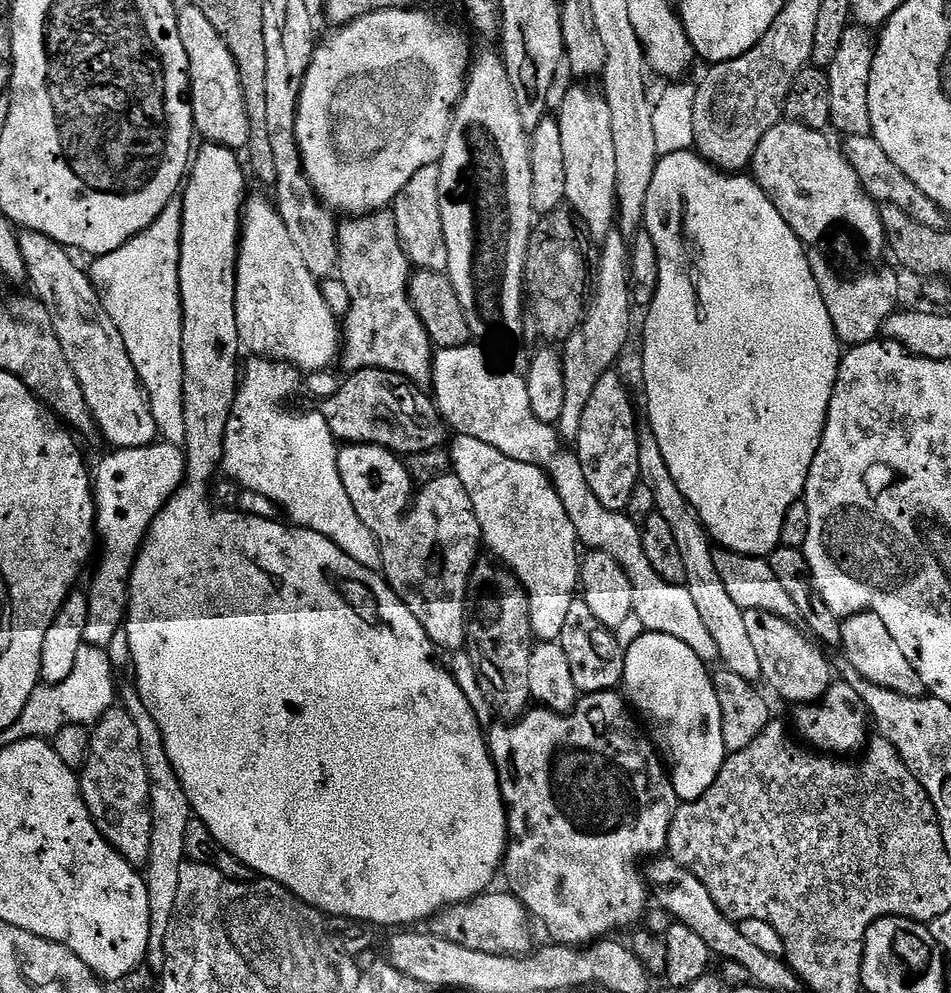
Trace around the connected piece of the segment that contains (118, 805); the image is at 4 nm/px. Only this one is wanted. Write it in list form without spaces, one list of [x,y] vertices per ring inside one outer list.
[[[123,706],[105,710],[95,721],[88,756],[80,776],[80,790],[109,840],[133,866],[148,863],[151,844],[151,780],[139,742],[138,726]]]

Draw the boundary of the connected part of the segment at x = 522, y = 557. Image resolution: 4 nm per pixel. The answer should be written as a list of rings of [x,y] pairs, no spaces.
[[[463,434],[455,438],[457,440],[452,444],[452,464],[456,467],[453,468],[454,474],[470,494],[487,551],[489,548],[493,552],[489,553],[497,561],[511,568],[527,589],[533,637],[540,642],[559,641],[562,626],[566,626],[566,613],[570,611],[572,601],[578,596],[582,552],[574,535],[574,522],[570,520],[570,514],[566,512],[566,506],[556,492],[552,477],[539,464],[515,460],[513,456],[508,456],[502,450],[478,438]]]

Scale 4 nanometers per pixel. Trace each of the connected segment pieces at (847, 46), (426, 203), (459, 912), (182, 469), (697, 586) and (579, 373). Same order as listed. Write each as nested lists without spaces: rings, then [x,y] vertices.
[[[850,26],[842,36],[838,52],[834,54],[832,62],[827,65],[832,103],[830,120],[844,131],[845,137],[866,136],[872,131],[868,87],[870,86],[870,70],[875,60],[874,36],[872,40],[871,34],[866,29]]]
[[[440,165],[422,166],[414,178],[404,187],[402,201],[404,205],[395,209],[396,225],[400,240],[408,251],[408,257],[417,269],[430,272],[447,273],[448,247],[444,241],[444,227],[440,213]]]
[[[511,891],[480,893],[447,905],[440,914],[441,933],[468,948],[494,953],[525,953],[530,947],[530,913]]]
[[[153,442],[133,448],[117,448],[109,453],[94,468],[96,526],[102,547],[98,552],[100,565],[92,576],[92,585],[86,588],[88,617],[84,635],[87,643],[101,646],[111,645],[116,631],[125,627],[130,578],[140,547],[148,537],[154,518],[180,488],[186,475],[186,452],[179,443]]]
[[[651,430],[640,433],[639,440],[641,475],[648,476],[655,487],[656,510],[660,512],[674,529],[674,536],[678,539],[679,548],[682,550],[683,561],[686,564],[687,578],[685,583],[695,605],[706,622],[707,629],[718,645],[719,661],[727,672],[738,674],[739,677],[753,679],[763,671],[760,662],[759,647],[752,640],[751,625],[745,611],[734,602],[722,582],[721,574],[717,570],[716,555],[711,536],[701,522],[697,510],[682,494],[674,482],[674,476],[666,465],[665,455],[658,437]]]
[[[613,230],[603,237],[604,249],[598,252],[598,271],[594,276],[594,295],[590,301],[588,315],[581,322],[580,327],[567,337],[562,347],[562,359],[564,361],[564,385],[566,386],[566,402],[558,421],[558,428],[561,433],[575,434],[580,430],[582,414],[586,402],[590,402],[590,394],[594,394],[594,386],[606,375],[613,371],[616,359],[624,352],[628,344],[628,335],[632,332],[632,281],[630,279],[630,244],[625,233]]]

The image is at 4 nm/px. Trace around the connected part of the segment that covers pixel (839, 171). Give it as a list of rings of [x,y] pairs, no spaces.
[[[796,118],[781,119],[773,128],[766,130],[762,142],[758,142],[758,150],[750,165],[751,175],[767,189],[784,213],[788,225],[796,231],[797,238],[804,241],[805,245],[812,246],[815,240],[823,238],[824,231],[831,224],[841,220],[848,227],[849,233],[838,233],[837,242],[844,248],[853,248],[854,251],[861,252],[868,260],[876,260],[880,251],[885,251],[886,248],[886,233],[880,217],[880,208],[868,197],[869,189],[856,172],[855,165],[848,160],[845,149],[841,145],[839,148],[826,133],[819,132],[816,128],[819,127],[809,126]]]

